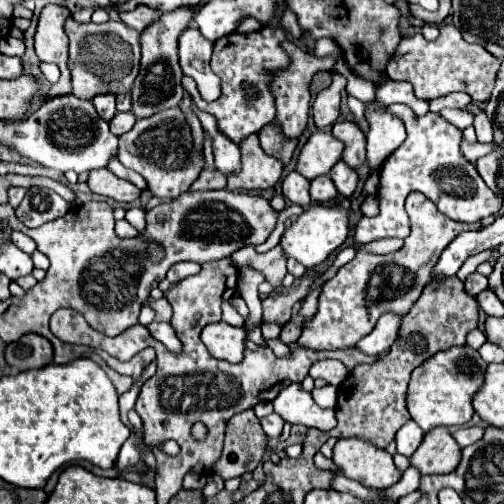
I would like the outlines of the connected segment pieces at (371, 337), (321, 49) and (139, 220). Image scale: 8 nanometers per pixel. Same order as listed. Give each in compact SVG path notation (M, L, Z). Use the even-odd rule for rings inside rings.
M383 314L377 322L377 326L365 336L361 338L361 342L357 342L357 350L361 350L363 354L369 354L369 356L381 356L385 354L391 344L395 342L397 338L397 330L399 330L399 322L401 322L401 316L399 314Z
M329 38L317 40L317 42L315 42L315 56L329 56L329 54L337 58L337 54L339 54L337 44L335 44L333 40L329 40Z
M129 208L127 214L125 214L125 220L127 220L131 226L135 226L139 234L143 234L143 230L145 230L145 214L147 214L147 212L145 212L143 208Z

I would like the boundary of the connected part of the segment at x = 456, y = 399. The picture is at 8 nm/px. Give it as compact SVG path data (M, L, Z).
M467 346L461 348L449 348L443 352L437 352L429 362L423 362L417 366L411 374L409 382L409 400L407 410L411 418L421 426L423 432L429 432L437 426L463 426L473 416L471 396L475 390L483 384L487 364L481 360L479 352Z

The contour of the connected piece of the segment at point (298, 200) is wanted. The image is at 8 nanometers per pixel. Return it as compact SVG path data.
M289 172L283 178L283 196L287 198L287 202L291 204L299 204L303 208L307 208L311 204L311 196L309 196L309 180L303 178L297 172Z

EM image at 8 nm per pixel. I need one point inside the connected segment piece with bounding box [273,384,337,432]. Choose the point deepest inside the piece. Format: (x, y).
(293, 404)

